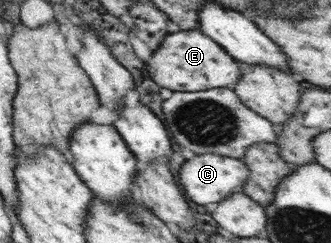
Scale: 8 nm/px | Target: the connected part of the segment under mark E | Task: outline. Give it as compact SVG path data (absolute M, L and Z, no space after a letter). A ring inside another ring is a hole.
M182 30L168 34L160 48L152 54L152 58L146 62L150 78L161 86L162 90L174 92L198 92L210 90L210 88L232 89L240 78L240 65L234 62L235 58L228 56L222 46L210 40L198 30Z

